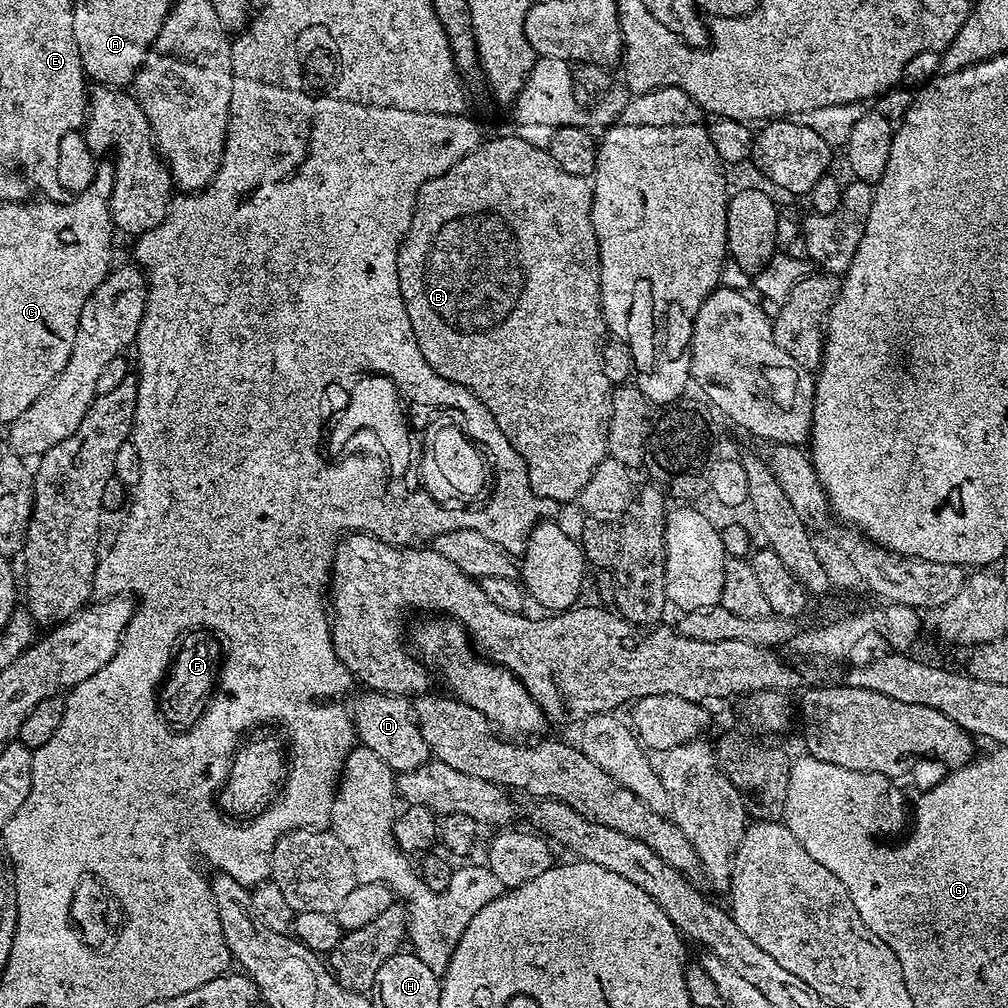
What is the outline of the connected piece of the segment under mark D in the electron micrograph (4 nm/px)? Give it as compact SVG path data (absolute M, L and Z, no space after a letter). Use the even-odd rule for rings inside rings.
M364 690L361 693L361 696L350 704L351 720L356 730L357 741L363 747L374 750L374 754L378 754L378 758L382 758L382 762L386 762L386 766L392 769L393 773L413 772L415 768L422 766L429 759L430 753L416 725L416 716L412 713L411 703L405 697L387 696L384 692Z

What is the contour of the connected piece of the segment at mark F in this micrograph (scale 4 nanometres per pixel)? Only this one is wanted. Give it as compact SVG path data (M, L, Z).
M215 626L192 627L173 636L167 655L168 660L161 671L161 681L154 682L151 688L152 709L157 711L164 733L176 736L198 725L204 720L203 715L211 711L222 673L227 669L229 644L225 640L225 634Z

